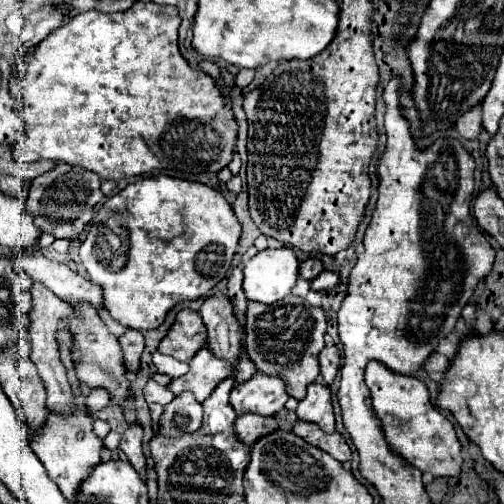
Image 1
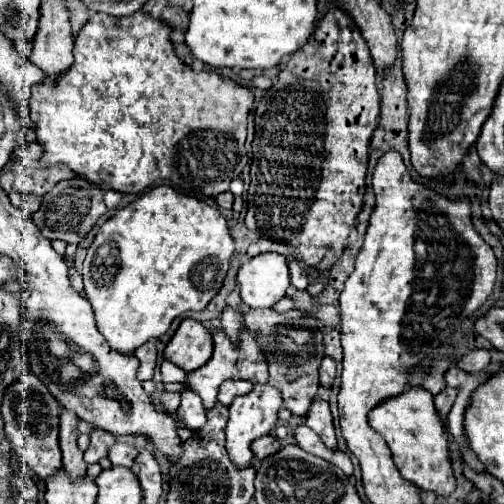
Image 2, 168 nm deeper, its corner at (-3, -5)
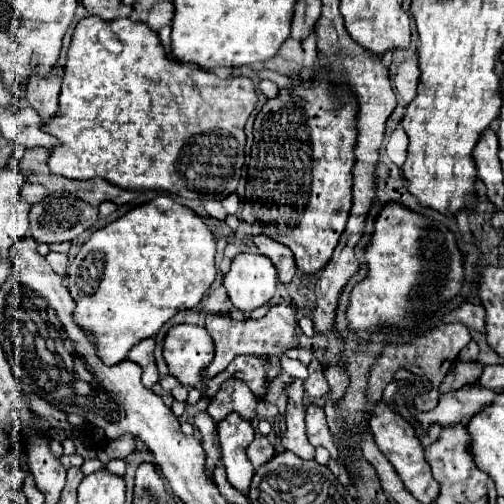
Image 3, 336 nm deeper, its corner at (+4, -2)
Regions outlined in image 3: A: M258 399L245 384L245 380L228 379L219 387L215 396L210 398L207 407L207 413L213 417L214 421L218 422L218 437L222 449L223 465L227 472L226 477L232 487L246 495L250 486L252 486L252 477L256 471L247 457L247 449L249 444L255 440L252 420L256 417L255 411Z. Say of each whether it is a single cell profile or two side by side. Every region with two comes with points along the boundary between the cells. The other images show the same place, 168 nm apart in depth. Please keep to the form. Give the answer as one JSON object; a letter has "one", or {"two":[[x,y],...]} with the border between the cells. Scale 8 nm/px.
{"A":{"two":[[251,420],[243,418],[234,411],[218,422]]}}

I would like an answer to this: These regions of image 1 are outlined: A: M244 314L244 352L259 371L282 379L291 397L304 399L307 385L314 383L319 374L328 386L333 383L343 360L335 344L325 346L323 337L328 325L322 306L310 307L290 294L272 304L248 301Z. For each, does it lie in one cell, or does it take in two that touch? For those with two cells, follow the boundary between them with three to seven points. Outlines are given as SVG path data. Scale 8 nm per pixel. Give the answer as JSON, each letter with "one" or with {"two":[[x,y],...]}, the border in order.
{"A":{"two":[[325,346],[317,355],[320,373]]}}

